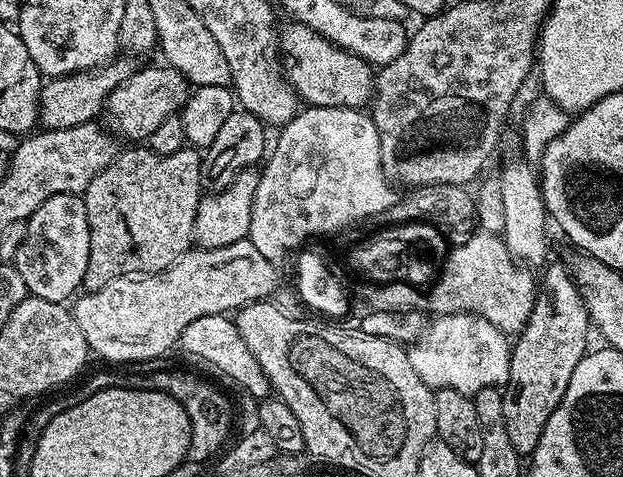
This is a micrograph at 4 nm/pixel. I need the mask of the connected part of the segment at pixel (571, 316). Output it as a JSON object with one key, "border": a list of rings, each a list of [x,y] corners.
{"border":[[[551,264],[543,269],[544,280],[542,276],[542,287],[536,305],[532,307],[528,325],[512,344],[510,374],[503,389],[502,418],[506,422],[506,435],[521,458],[531,457],[538,446],[538,438],[542,438],[542,430],[546,430],[550,414],[554,414],[558,402],[562,402],[562,394],[566,394],[566,386],[570,386],[574,366],[578,366],[590,348],[589,316],[582,295],[572,280],[572,273],[565,265],[563,268],[560,264]]]}

